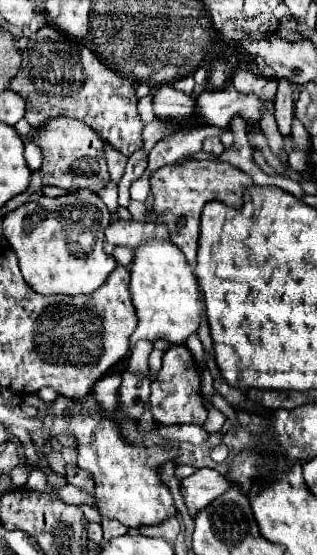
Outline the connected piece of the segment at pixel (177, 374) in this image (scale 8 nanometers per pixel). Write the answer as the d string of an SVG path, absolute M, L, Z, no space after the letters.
M171 345L163 355L163 367L157 381L151 383L151 413L155 423L175 425L175 423L195 423L203 425L207 419L207 409L201 395L201 369L197 367L191 351L185 345Z

